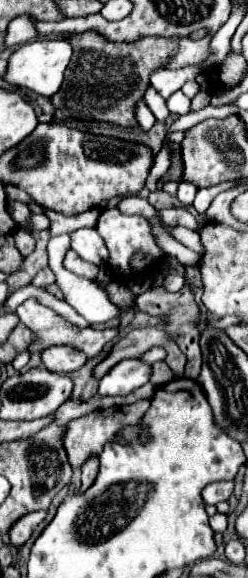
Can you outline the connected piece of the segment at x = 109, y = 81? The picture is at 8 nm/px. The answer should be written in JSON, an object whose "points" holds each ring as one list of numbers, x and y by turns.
{"points":[[97,32,69,34,73,58,65,72,63,86,51,96,51,102,63,118,77,118,83,122,111,122,125,128,139,128,135,118,137,104,143,102,149,88,151,72,165,68,179,50,179,40,161,36,143,36,137,42,113,42]]}

